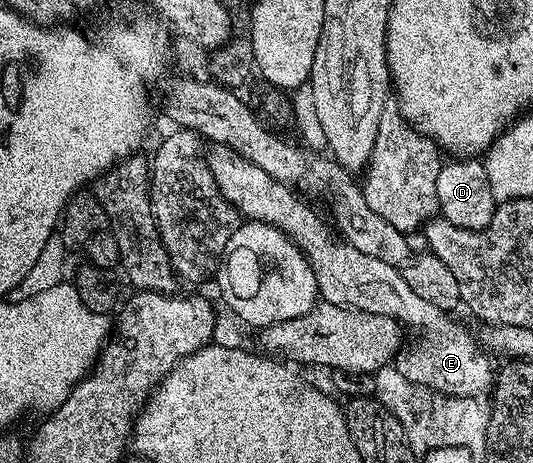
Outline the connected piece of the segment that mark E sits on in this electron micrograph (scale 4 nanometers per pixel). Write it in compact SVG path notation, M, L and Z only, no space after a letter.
M213 143L210 150L206 152L208 169L212 171L214 182L220 188L220 193L224 195L232 205L236 207L237 212L245 221L255 222L257 224L269 224L278 230L286 233L291 240L298 246L298 250L304 252L305 258L310 262L314 270L316 279L316 290L319 299L326 304L343 304L346 308L359 308L365 312L373 312L379 316L390 316L405 325L413 324L426 339L421 344L416 344L413 348L405 347L396 353L394 357L394 367L402 378L410 378L418 386L427 386L440 392L443 396L475 396L479 397L480 392L484 392L493 387L494 367L487 351L481 350L475 339L468 337L468 332L464 328L459 328L451 319L451 315L446 314L438 306L430 306L410 286L406 286L406 278L403 271L394 265L386 265L381 259L372 258L367 254L362 254L354 246L345 243L343 239L332 237L331 232L324 226L321 218L312 210L311 206L304 200L299 200L295 196L293 189L287 184L282 184L270 178L266 170L262 170L251 161L239 156L232 151L228 144Z

